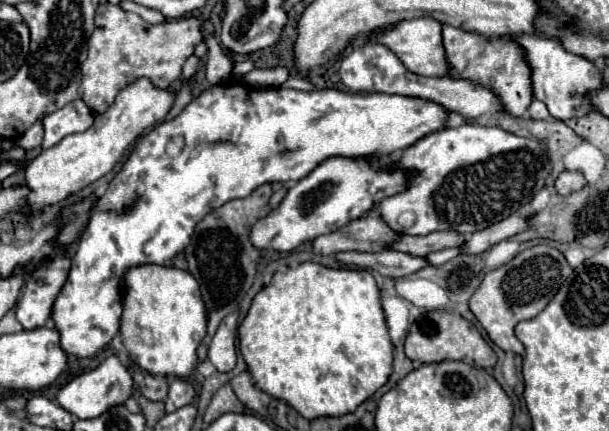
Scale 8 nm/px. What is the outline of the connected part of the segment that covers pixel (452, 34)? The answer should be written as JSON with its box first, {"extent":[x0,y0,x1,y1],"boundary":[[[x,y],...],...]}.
{"extent":[442,25,532,117],"boundary":[[[450,25],[442,27],[444,37],[444,49],[446,49],[446,61],[448,61],[448,77],[452,79],[470,79],[472,83],[478,83],[506,103],[506,113],[510,117],[524,117],[526,109],[532,103],[532,81],[530,81],[530,67],[524,61],[524,53],[516,41],[510,39],[490,39],[482,37],[478,33],[468,33]]]}

